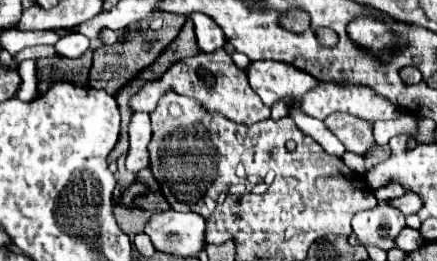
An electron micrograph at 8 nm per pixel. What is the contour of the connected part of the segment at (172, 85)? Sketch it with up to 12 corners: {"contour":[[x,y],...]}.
{"contour":[[222,48],[174,62],[130,96],[154,112],[166,92],[238,124],[270,118]]}

